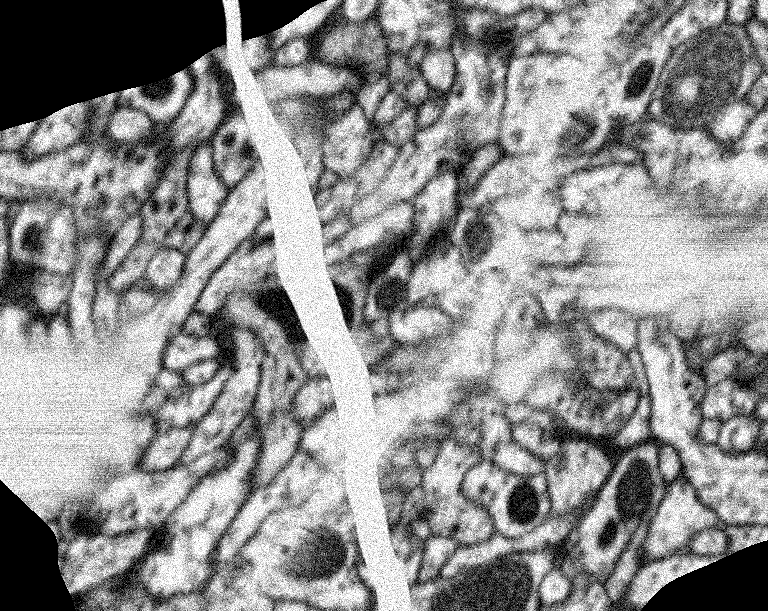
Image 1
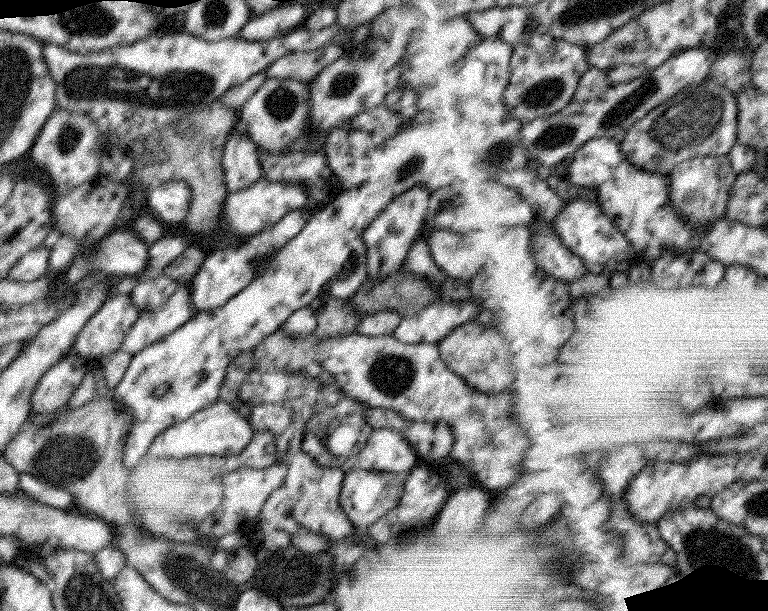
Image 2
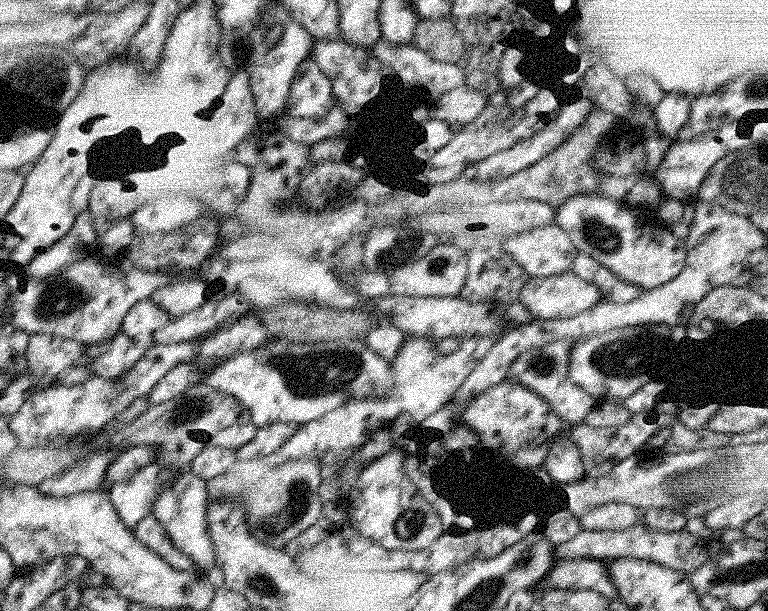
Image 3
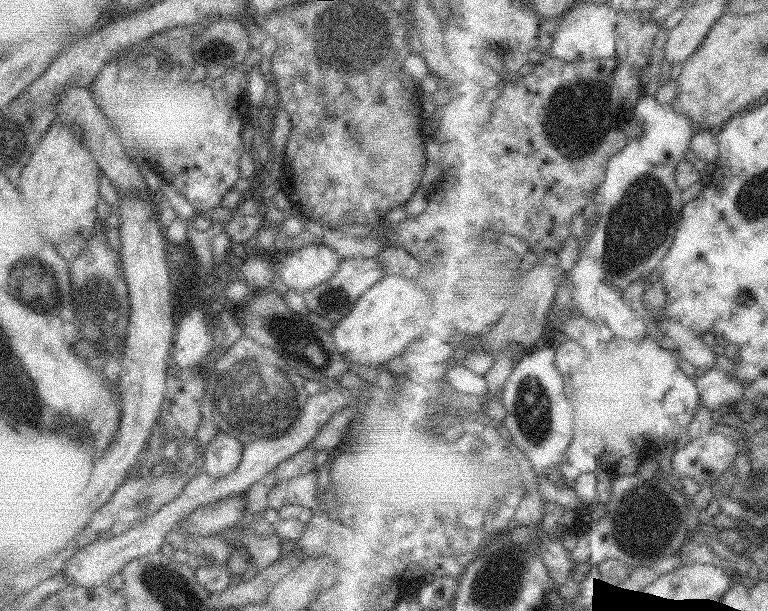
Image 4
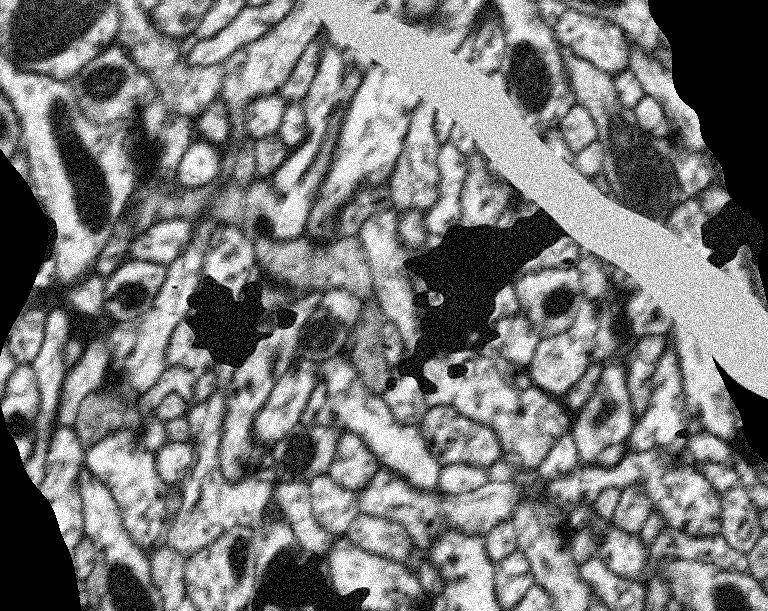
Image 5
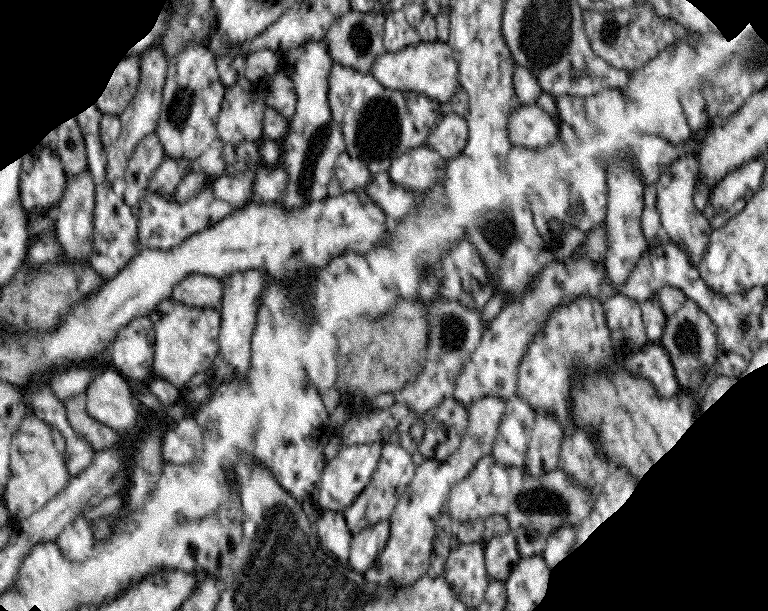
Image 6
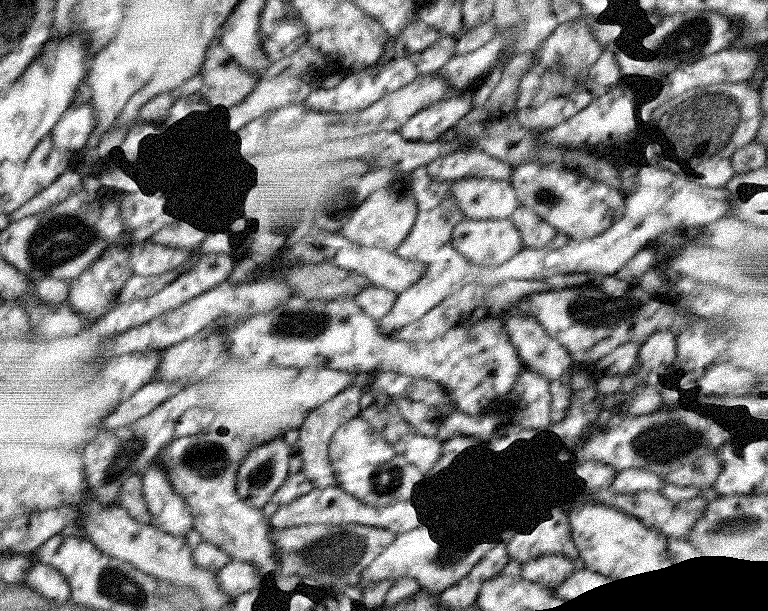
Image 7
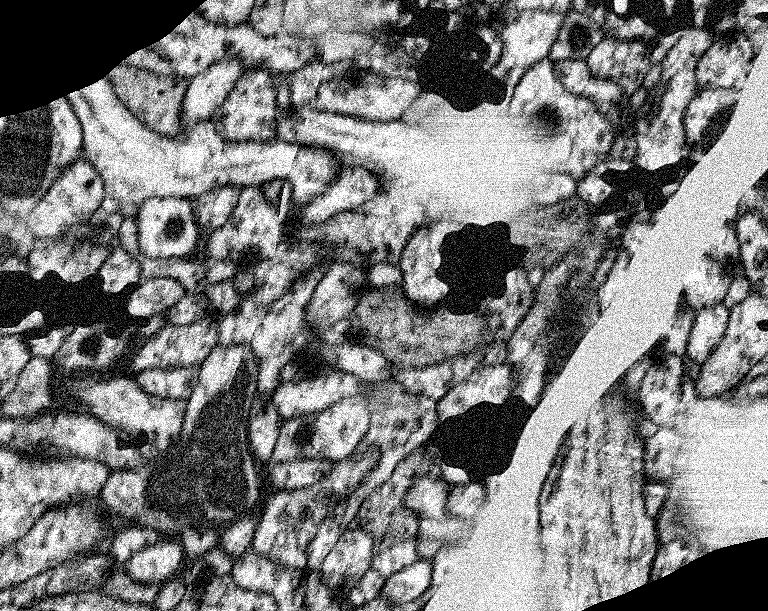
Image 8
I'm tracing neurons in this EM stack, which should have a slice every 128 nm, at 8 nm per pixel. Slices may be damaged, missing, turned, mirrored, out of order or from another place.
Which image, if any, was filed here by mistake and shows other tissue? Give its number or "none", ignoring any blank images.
4

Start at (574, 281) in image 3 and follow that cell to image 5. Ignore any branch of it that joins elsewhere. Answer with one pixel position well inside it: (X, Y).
(354, 465)

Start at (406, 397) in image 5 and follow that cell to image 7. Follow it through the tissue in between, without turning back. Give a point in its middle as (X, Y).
(455, 310)

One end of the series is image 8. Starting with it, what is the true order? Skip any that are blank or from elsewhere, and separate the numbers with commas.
8, 6, 2, 5, 1, 7, 3

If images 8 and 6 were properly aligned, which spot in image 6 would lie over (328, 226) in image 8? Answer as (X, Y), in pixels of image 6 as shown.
(260, 331)

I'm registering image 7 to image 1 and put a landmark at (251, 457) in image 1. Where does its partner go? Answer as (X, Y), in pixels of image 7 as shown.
(199, 331)

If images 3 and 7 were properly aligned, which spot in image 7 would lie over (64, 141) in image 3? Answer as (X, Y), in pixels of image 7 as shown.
(27, 74)

